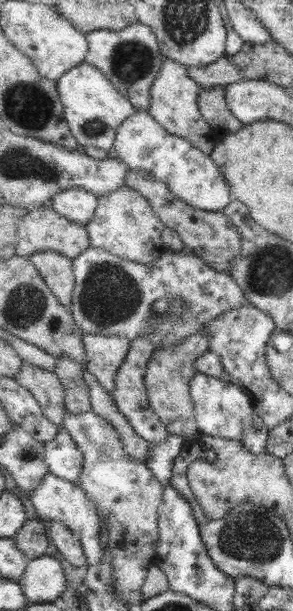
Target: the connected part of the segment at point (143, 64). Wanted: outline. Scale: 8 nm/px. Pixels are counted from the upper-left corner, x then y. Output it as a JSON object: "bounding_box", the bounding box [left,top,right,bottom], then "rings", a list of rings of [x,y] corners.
{"bounding_box":[85,21,166,111],"rings":[[[138,21],[119,31],[93,30],[86,34],[86,39],[89,41],[89,54],[85,62],[101,69],[113,81],[122,96],[129,97],[137,108],[149,111],[151,88],[166,59],[153,28]]]}

